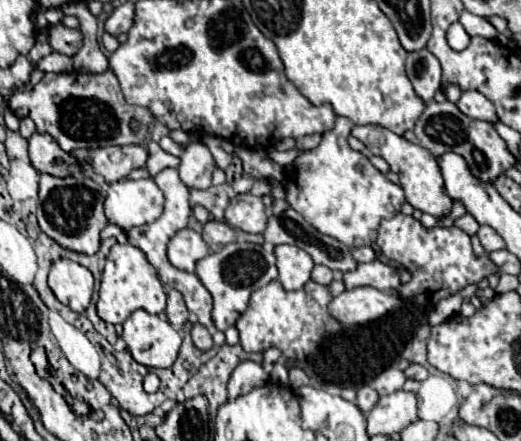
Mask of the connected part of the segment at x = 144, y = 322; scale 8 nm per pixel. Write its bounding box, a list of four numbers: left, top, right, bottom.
[121,310,181,368]

